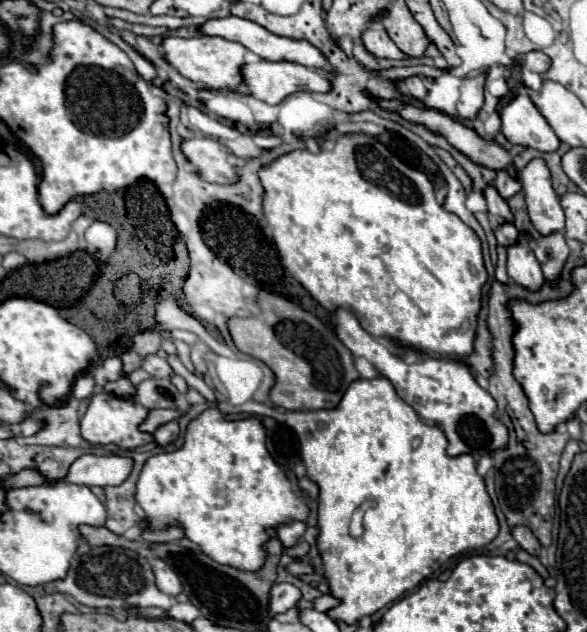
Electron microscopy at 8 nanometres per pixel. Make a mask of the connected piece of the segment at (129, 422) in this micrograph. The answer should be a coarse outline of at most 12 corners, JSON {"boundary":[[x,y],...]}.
{"boundary":[[94,394],[80,422],[92,444],[144,446],[148,410],[132,398]]}

